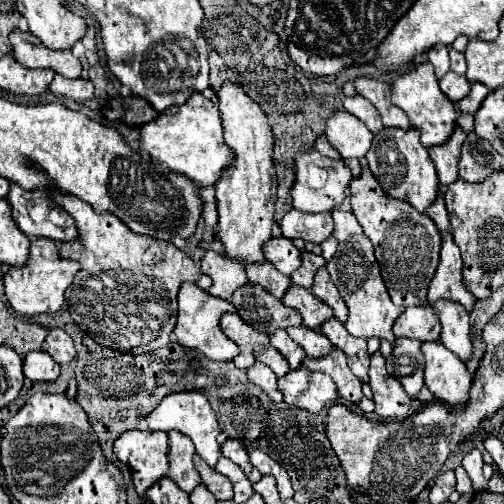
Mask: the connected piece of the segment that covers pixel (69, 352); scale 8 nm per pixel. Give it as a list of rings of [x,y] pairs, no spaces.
[[[53,328],[53,330],[47,334],[47,340],[45,340],[43,350],[49,352],[51,358],[53,358],[57,364],[67,364],[67,362],[75,356],[73,342],[71,342],[71,338],[69,338],[61,328]]]

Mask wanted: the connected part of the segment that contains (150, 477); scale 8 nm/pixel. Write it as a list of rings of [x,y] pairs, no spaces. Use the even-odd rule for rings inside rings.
[[[125,432],[115,440],[113,452],[119,462],[131,468],[131,480],[139,496],[145,496],[147,488],[167,474],[169,444],[163,432]]]

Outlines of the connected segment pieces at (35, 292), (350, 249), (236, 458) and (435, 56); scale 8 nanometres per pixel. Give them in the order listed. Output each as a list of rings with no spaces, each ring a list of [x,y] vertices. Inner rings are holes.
[[[31,238],[29,246],[29,262],[23,266],[11,266],[5,274],[5,296],[11,308],[17,314],[41,314],[41,312],[57,312],[63,306],[63,294],[67,286],[73,282],[75,272],[81,266],[75,260],[61,260],[57,254],[55,240],[47,238]]]
[[[355,234],[349,240],[339,242],[337,254],[329,262],[329,274],[333,278],[333,284],[339,288],[339,294],[347,302],[349,318],[347,318],[345,326],[347,326],[349,334],[359,336],[359,338],[377,336],[377,338],[389,340],[393,344],[395,336],[391,334],[391,326],[405,308],[399,308],[391,302],[387,288],[383,284],[381,272],[379,272],[379,264],[373,254],[371,240],[367,240],[365,234],[359,234],[359,236]]]
[[[227,438],[227,440],[223,442],[223,446],[221,446],[221,452],[223,452],[223,456],[227,456],[227,458],[233,460],[235,464],[239,464],[239,468],[247,474],[247,478],[249,478],[253,484],[261,480],[261,472],[259,472],[257,468],[251,466],[251,462],[249,462],[249,454],[247,454],[245,446],[243,446],[239,440],[235,440],[235,438]]]
[[[437,44],[429,50],[429,62],[435,66],[437,78],[443,78],[449,70],[449,48],[445,44]]]

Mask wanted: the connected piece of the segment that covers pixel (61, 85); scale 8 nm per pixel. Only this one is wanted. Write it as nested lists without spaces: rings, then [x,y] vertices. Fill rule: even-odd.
[[[55,74],[53,82],[49,84],[49,90],[55,96],[65,96],[65,98],[71,98],[75,102],[85,102],[85,100],[93,98],[93,82],[85,80],[85,78],[71,80],[71,78]]]

